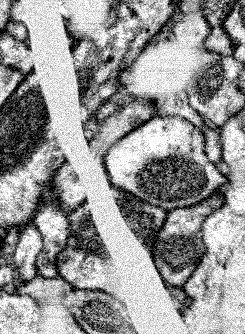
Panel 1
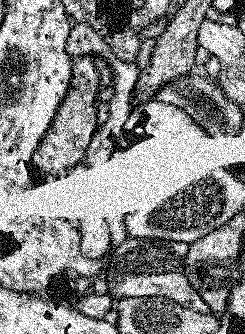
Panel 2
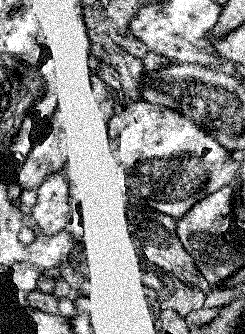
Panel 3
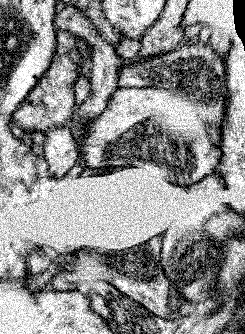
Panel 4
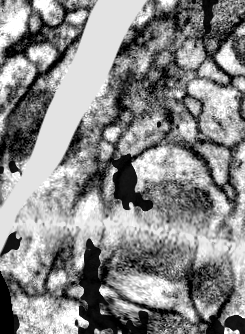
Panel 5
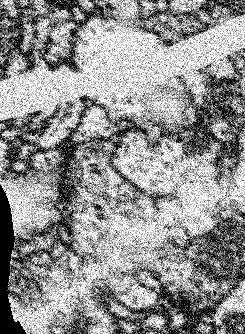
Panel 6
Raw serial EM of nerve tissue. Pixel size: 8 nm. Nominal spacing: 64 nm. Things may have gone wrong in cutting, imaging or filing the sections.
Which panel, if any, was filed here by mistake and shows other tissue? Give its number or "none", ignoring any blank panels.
6

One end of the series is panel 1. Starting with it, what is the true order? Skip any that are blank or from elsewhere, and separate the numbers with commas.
1, 5, 2, 4, 3

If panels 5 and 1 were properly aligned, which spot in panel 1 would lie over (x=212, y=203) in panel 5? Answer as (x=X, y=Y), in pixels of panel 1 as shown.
(x=204, y=175)

